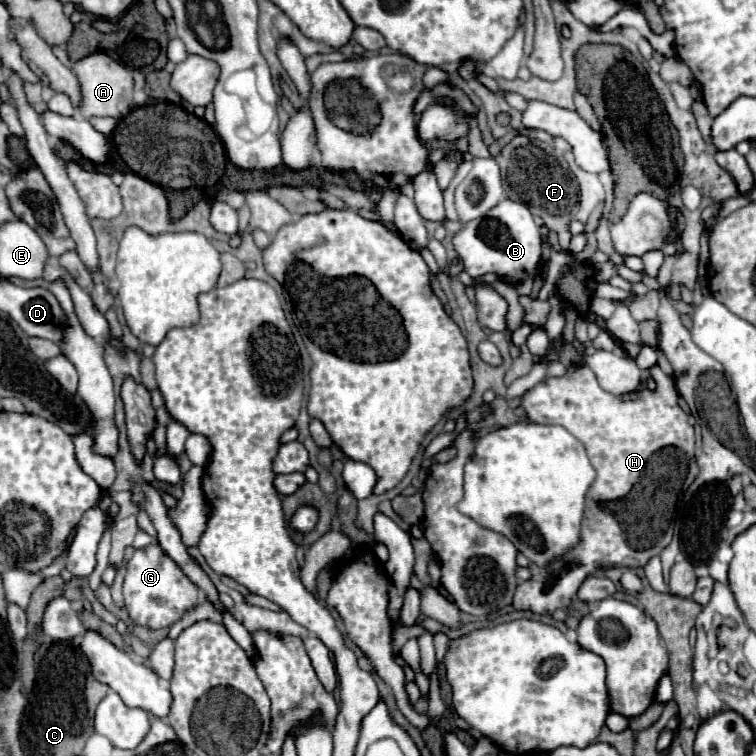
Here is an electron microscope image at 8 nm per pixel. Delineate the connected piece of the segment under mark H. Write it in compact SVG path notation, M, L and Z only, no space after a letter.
M578 364L578 366L572 366L568 368L568 372L560 378L552 378L552 376L546 376L546 380L542 380L538 386L534 386L532 390L528 390L524 394L524 410L526 410L526 416L530 422L540 422L540 424L558 424L558 426L564 426L570 434L574 434L584 446L586 446L586 452L588 452L588 458L590 458L590 464L594 466L596 470L596 480L592 484L592 490L588 490L588 498L586 498L586 512L584 512L584 522L582 522L582 542L580 546L576 546L576 550L572 550L572 554L566 554L564 558L558 558L556 562L552 562L552 566L544 566L544 568L538 568L538 566L530 566L532 570L532 580L528 582L520 582L518 588L516 588L516 594L514 594L514 608L516 610L528 610L532 614L538 614L538 616L544 616L544 614L552 614L556 608L568 608L572 598L576 596L580 584L586 580L588 574L592 574L598 566L628 566L628 568L638 568L638 566L644 566L652 556L660 554L672 540L672 518L674 518L674 512L676 512L676 502L678 502L678 496L684 492L684 484L688 486L696 476L694 476L694 468L696 468L696 462L694 462L694 442L696 442L696 436L694 436L694 426L690 426L688 422L688 414L678 406L678 392L674 388L674 382L672 378L668 378L658 364L654 364L650 368L650 376L656 380L656 390L644 390L640 394L622 394L622 396L614 396L614 394L608 394L604 392L598 382L596 382L596 376L594 372L586 366L586 364Z

